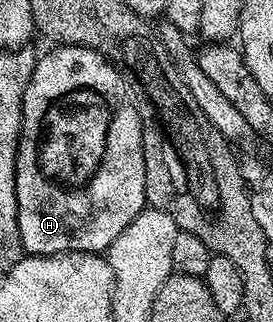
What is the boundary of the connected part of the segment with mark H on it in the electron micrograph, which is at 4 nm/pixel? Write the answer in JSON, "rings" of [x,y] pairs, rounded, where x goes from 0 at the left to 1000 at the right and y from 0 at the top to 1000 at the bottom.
{"rings":[[[209,140],[179,168],[150,165],[136,177],[132,208],[88,289],[88,366],[73,379],[73,444],[59,463],[59,668],[73,758],[92,792],[366,789],[392,780],[403,755],[531,649],[527,587],[542,578],[542,540],[527,531],[527,404],[513,394],[513,354],[469,295],[469,267],[451,239],[458,242],[458,233],[399,193],[385,171],[333,155],[326,143]]]}

